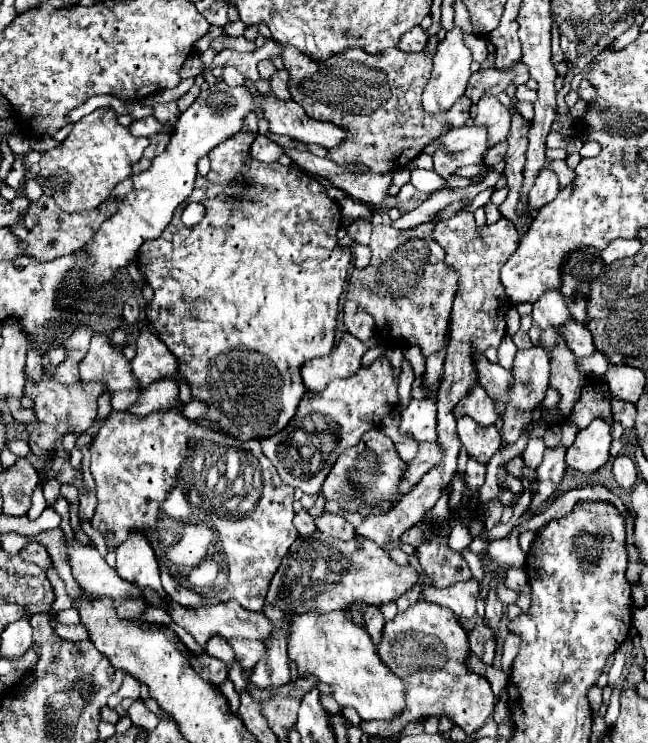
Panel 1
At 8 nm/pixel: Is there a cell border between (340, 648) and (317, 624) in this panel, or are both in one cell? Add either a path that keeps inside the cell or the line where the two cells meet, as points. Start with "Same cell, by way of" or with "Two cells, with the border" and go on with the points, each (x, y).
Same cell, by way of (332, 632)

